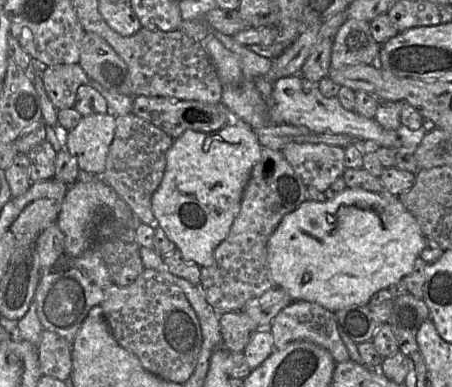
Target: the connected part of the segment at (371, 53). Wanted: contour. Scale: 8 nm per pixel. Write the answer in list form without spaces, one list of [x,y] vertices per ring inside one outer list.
[[[347,19],[338,29],[332,46],[330,67],[372,64],[377,61],[379,43],[370,31],[370,22]]]

